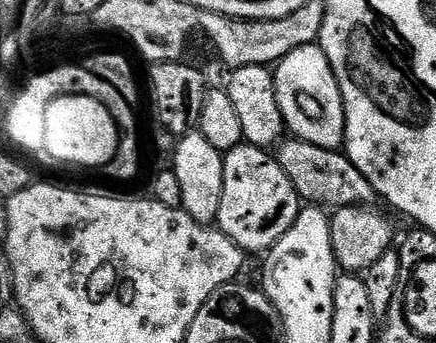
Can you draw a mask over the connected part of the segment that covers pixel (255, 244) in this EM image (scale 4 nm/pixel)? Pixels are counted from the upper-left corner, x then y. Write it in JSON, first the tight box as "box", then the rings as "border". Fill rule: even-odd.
{"box":[217,143,300,254],"border":[[[244,143],[225,154],[221,211],[217,225],[234,245],[248,254],[266,254],[291,230],[299,217],[300,208],[298,191],[268,150]]]}

